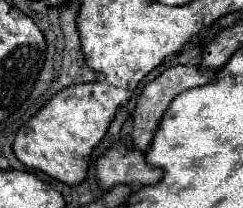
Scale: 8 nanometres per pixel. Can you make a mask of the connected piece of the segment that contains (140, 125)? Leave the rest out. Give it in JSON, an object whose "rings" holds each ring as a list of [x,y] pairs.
{"rings":[[[171,66],[171,68],[167,68],[165,72],[161,72],[155,80],[151,80],[151,82],[143,88],[143,92],[139,94],[135,112],[133,112],[133,116],[131,116],[131,120],[133,120],[133,130],[131,130],[129,136],[131,136],[133,148],[139,148],[139,152],[145,154],[145,152],[149,150],[151,138],[153,138],[153,134],[155,134],[155,130],[157,130],[157,124],[159,124],[163,112],[167,110],[167,106],[171,104],[171,100],[173,100],[175,96],[179,96],[181,92],[189,90],[189,88],[207,84],[213,76],[215,76],[213,70],[207,70],[207,72],[205,72],[205,70],[199,70],[197,66]]]}

